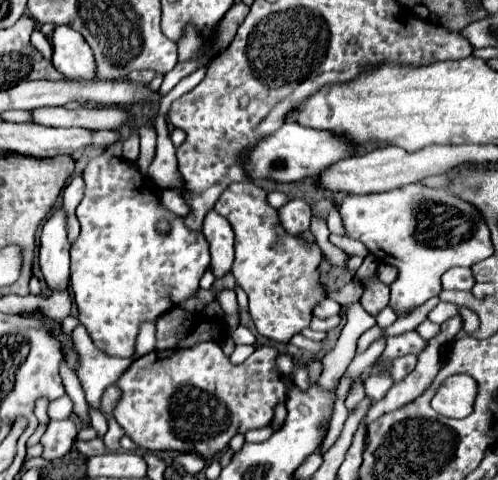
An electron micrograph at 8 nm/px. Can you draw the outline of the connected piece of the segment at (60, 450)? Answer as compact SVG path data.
M64 419L64 421L50 421L46 433L42 435L42 447L44 447L44 453L42 457L52 461L52 459L58 459L58 457L64 457L74 441L76 441L76 425L72 419Z

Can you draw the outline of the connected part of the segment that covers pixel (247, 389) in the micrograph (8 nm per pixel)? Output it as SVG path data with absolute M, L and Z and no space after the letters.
M200 341L184 349L150 351L138 357L116 381L122 395L114 407L114 419L142 449L190 451L202 455L204 459L212 459L228 447L228 441L236 433L246 433L268 425L274 417L274 407L286 399L286 383L276 367L276 355L278 351L274 347L262 345L256 347L256 351L242 365L232 365L220 345L212 341Z

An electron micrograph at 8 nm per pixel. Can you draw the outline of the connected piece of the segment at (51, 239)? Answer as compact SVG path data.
M58 209L46 221L40 235L40 269L52 291L70 289L70 243L66 237L66 213Z

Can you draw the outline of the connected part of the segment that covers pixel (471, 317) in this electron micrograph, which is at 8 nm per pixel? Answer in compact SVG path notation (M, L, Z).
M466 307L460 309L460 315L462 315L462 319L464 319L464 331L466 331L468 335L476 333L478 327L480 327L480 319L478 319L478 315L476 315L474 311L466 309Z

